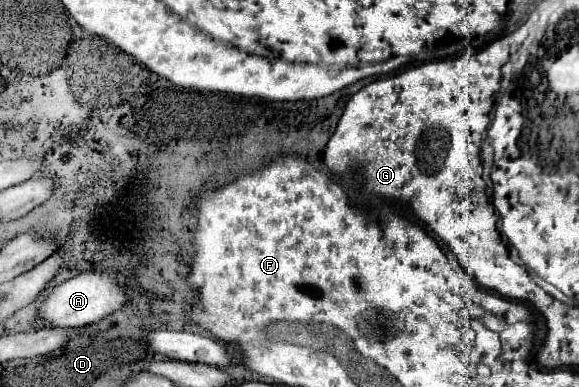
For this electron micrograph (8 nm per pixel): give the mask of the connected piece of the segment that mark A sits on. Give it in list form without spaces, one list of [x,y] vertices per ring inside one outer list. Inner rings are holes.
[[[86,272],[86,274],[78,274],[58,286],[54,286],[50,290],[50,294],[44,298],[44,302],[38,308],[36,320],[42,322],[44,326],[86,326],[92,324],[100,318],[104,318],[106,314],[118,310],[124,304],[124,292],[122,288],[116,284],[114,274],[106,274],[106,272]]]

